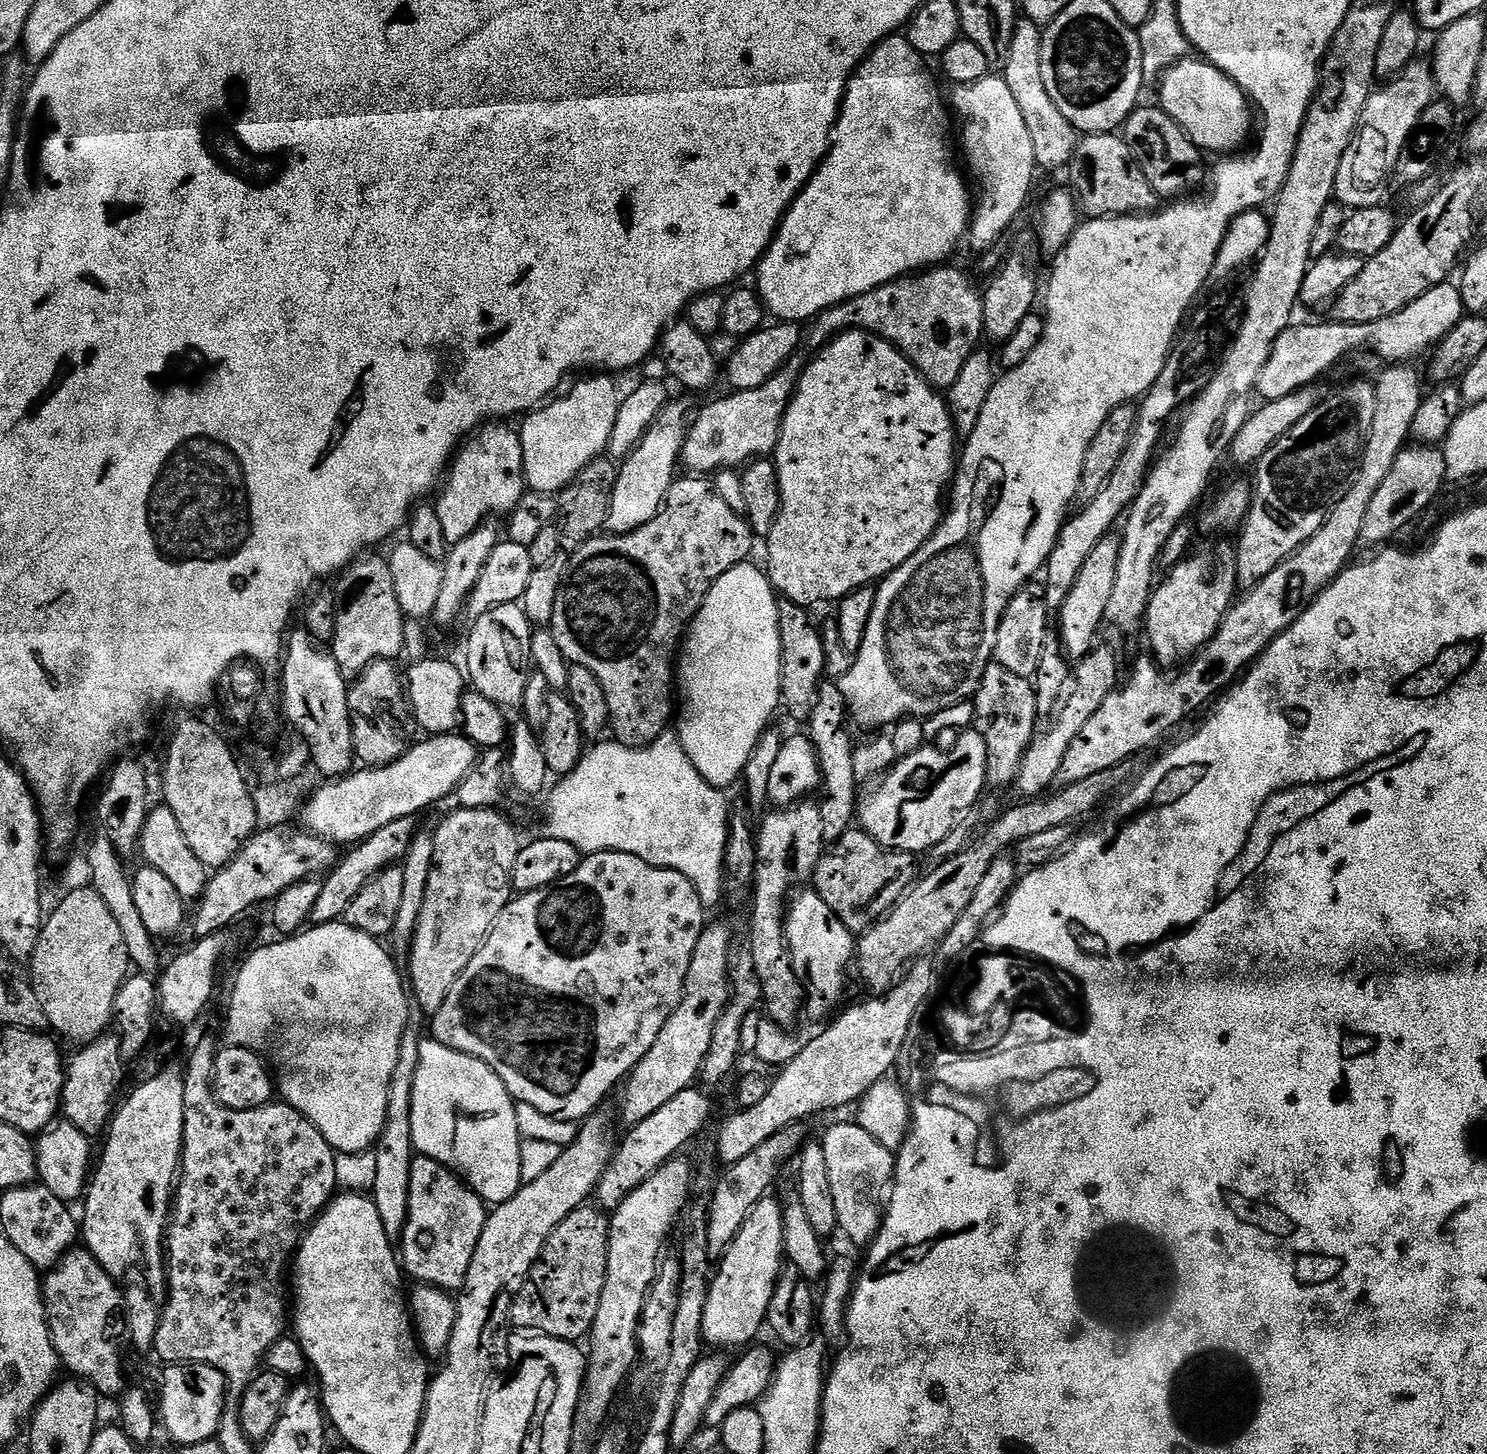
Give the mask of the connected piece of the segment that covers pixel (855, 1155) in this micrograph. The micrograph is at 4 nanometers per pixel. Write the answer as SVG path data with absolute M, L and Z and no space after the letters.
M858 1122L836 1124L822 1137L826 1167L830 1170L830 1187L838 1210L839 1235L852 1244L871 1245L884 1222L886 1197L896 1178L893 1149L882 1146Z

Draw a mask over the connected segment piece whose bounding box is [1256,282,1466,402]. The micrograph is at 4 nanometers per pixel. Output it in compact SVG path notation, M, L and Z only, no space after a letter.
M1445 282L1434 286L1430 290L1426 290L1426 294L1422 294L1422 298L1410 302L1410 306L1406 306L1378 322L1366 322L1365 324L1338 324L1335 322L1327 322L1328 324L1293 323L1278 338L1278 342L1274 344L1274 350L1270 354L1270 362L1266 362L1266 366L1262 368L1262 374L1256 383L1256 392L1259 399L1264 402L1286 398L1286 394L1294 394L1312 386L1312 383L1319 376L1326 375L1335 364L1342 363L1351 352L1360 352L1363 348L1368 352L1377 352L1382 359L1388 360L1384 362L1411 361L1413 358L1416 358L1412 356L1422 355L1427 348L1429 350L1435 349L1441 340L1445 340L1448 337L1450 330L1454 330L1454 326L1458 326L1458 322L1464 319L1465 315L1459 287L1455 283Z

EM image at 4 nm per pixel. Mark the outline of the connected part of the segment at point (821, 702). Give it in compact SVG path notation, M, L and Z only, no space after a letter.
M821 683L820 692L814 702L813 714L806 723L806 735L816 750L816 761L820 763L822 777L822 793L824 797L818 800L822 814L822 834L825 845L837 844L853 827L858 816L858 799L856 800L856 787L858 781L854 774L854 758L852 750L854 739L848 733L850 716L848 703L842 694L839 683Z

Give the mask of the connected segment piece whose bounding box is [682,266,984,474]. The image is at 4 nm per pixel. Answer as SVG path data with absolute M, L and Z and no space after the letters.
M936 266L931 270L921 271L915 278L892 280L881 288L858 294L844 304L836 304L825 312L819 312L801 335L800 346L795 354L765 384L745 392L733 391L732 396L724 396L721 400L706 405L697 416L695 413L688 437L684 439L683 467L688 467L687 471L692 474L715 474L721 470L740 470L753 460L771 457L778 446L784 415L802 378L804 367L841 332L859 330L880 336L894 345L922 373L927 384L937 390L954 386L958 374L962 374L962 366L966 366L966 358L977 351L979 344L976 343L984 336L984 298L981 289L972 285L972 280L966 273L948 267Z

